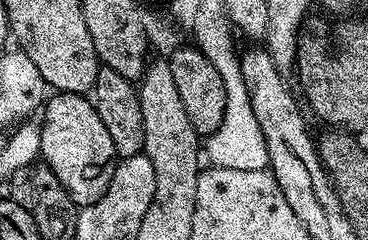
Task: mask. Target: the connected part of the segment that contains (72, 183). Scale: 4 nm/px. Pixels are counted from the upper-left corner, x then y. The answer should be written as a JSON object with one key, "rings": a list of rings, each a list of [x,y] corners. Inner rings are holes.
{"rings":[[[56,92],[47,97],[43,112],[44,120],[42,119],[40,124],[40,154],[43,163],[48,164],[50,170],[54,170],[54,174],[58,174],[58,182],[66,186],[76,205],[98,202],[98,198],[106,194],[106,186],[110,186],[110,178],[116,169],[118,157],[105,123],[102,122],[102,118],[98,118],[96,105],[87,95]]]}

